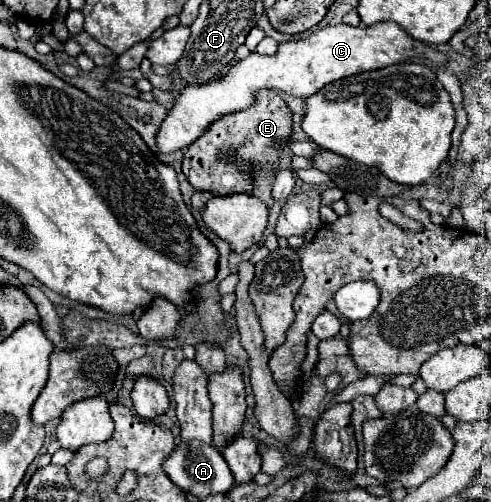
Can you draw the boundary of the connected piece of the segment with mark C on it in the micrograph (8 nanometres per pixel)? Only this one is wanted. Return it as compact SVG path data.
M380 22L370 28L336 24L336 26L326 26L322 30L316 30L302 40L280 42L276 54L272 56L262 56L258 52L252 52L248 58L238 60L224 74L216 76L212 82L184 86L178 92L174 106L170 108L168 116L162 120L156 132L156 146L162 154L188 148L202 134L206 134L210 124L216 122L218 118L252 106L256 94L264 88L298 96L298 98L310 98L312 94L316 94L318 90L322 90L326 84L334 80L340 80L358 72L368 72L376 68L386 68L390 64L406 62L414 54L424 56L434 64L446 64L444 54L434 52L422 42L410 38L394 22Z

